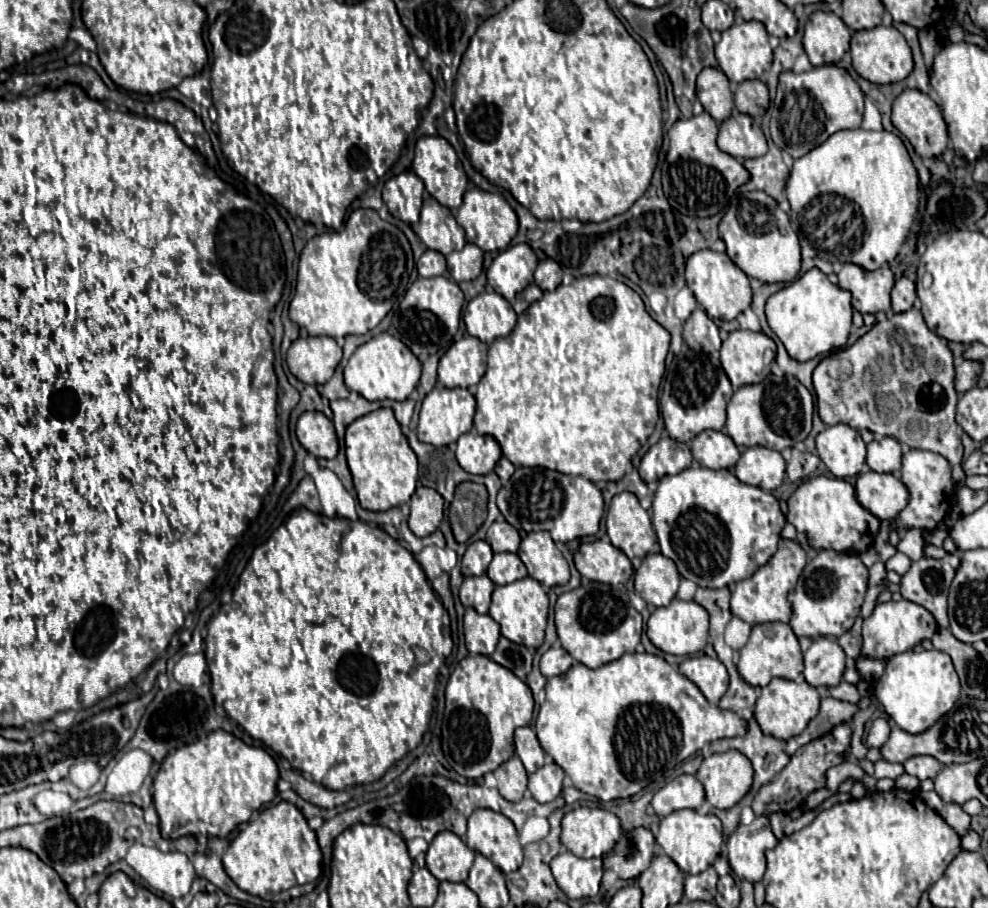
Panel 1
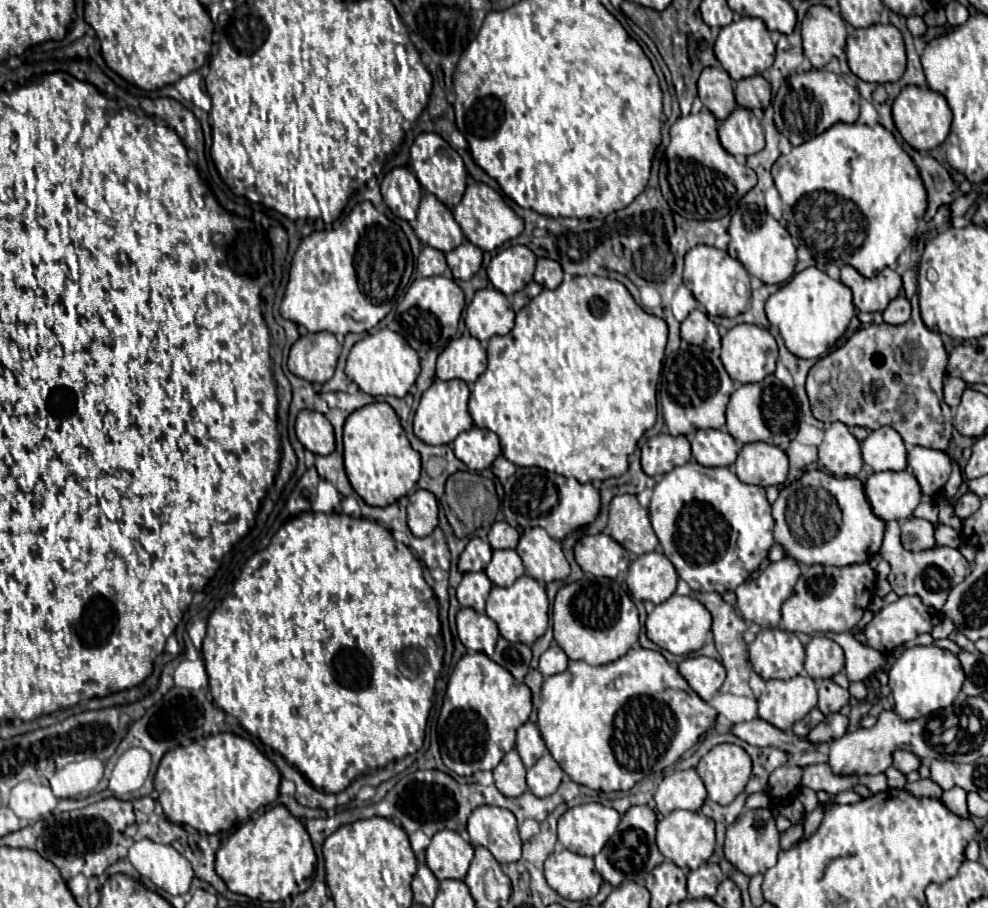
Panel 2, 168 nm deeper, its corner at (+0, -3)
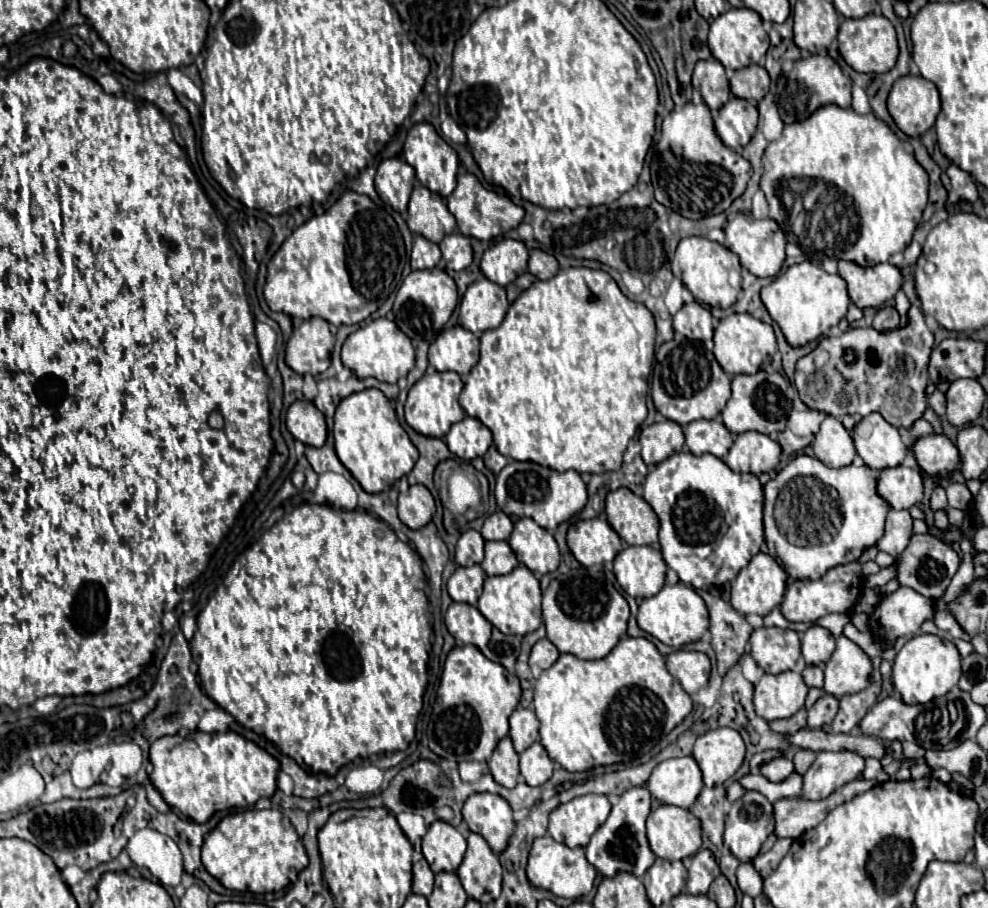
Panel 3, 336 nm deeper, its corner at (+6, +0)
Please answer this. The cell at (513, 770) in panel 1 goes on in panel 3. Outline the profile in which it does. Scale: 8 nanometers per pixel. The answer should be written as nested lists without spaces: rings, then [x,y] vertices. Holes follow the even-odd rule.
[[[505,736],[493,750],[489,770],[493,774],[493,780],[505,788],[513,788],[519,782],[519,756],[513,750],[509,736]]]

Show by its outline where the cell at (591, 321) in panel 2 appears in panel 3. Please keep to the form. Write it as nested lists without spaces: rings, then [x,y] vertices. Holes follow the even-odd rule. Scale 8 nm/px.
[[[563,268],[559,270],[559,274],[555,274],[549,280],[535,280],[531,288],[527,288],[511,304],[501,326],[483,332],[481,358],[469,372],[459,402],[467,412],[467,416],[481,420],[491,430],[497,450],[507,458],[529,460],[553,468],[557,472],[575,470],[579,474],[583,472],[599,474],[599,472],[619,470],[629,440],[635,436],[639,424],[647,418],[647,390],[649,390],[649,374],[653,368],[653,358],[655,358],[655,320],[651,318],[651,312],[643,304],[629,300],[607,272],[591,270],[591,268]]]

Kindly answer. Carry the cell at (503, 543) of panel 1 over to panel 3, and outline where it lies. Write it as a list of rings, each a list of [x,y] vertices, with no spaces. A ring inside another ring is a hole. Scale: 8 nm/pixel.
[[[495,512],[487,516],[481,528],[481,534],[485,540],[509,540],[511,532],[513,532],[513,522],[503,512]]]

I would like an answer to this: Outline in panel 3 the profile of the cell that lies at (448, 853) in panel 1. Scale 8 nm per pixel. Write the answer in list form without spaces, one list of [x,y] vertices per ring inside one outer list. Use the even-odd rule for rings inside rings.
[[[443,820],[433,822],[423,836],[423,856],[435,874],[455,872],[463,860],[465,848],[465,836]]]

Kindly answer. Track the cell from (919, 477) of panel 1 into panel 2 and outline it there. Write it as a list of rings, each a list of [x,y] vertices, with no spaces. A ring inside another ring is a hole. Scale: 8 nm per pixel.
[[[921,445],[909,451],[909,467],[917,477],[925,497],[933,497],[947,483],[951,475],[951,457],[937,449],[925,449]]]

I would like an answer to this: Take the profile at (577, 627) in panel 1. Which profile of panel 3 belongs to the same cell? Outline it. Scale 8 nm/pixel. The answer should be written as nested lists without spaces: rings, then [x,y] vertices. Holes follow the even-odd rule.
[[[587,568],[571,570],[569,574],[553,578],[543,594],[543,622],[547,626],[547,638],[561,654],[573,654],[581,660],[605,658],[627,632],[627,620],[629,604],[621,592],[615,590],[605,576],[589,576]]]

